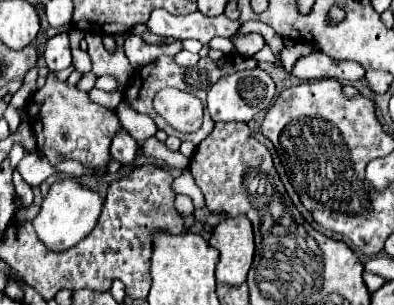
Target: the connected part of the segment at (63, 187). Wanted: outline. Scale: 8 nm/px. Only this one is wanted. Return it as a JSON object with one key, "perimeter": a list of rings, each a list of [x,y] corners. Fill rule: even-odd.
{"perimeter":[[[72,179],[58,181],[50,187],[50,191],[48,191],[48,195],[40,207],[40,213],[34,219],[36,235],[48,249],[54,249],[54,251],[70,249],[76,243],[80,243],[92,231],[92,227],[98,221],[100,209],[102,209],[102,199],[98,193],[88,191],[86,187],[78,185]]]}

